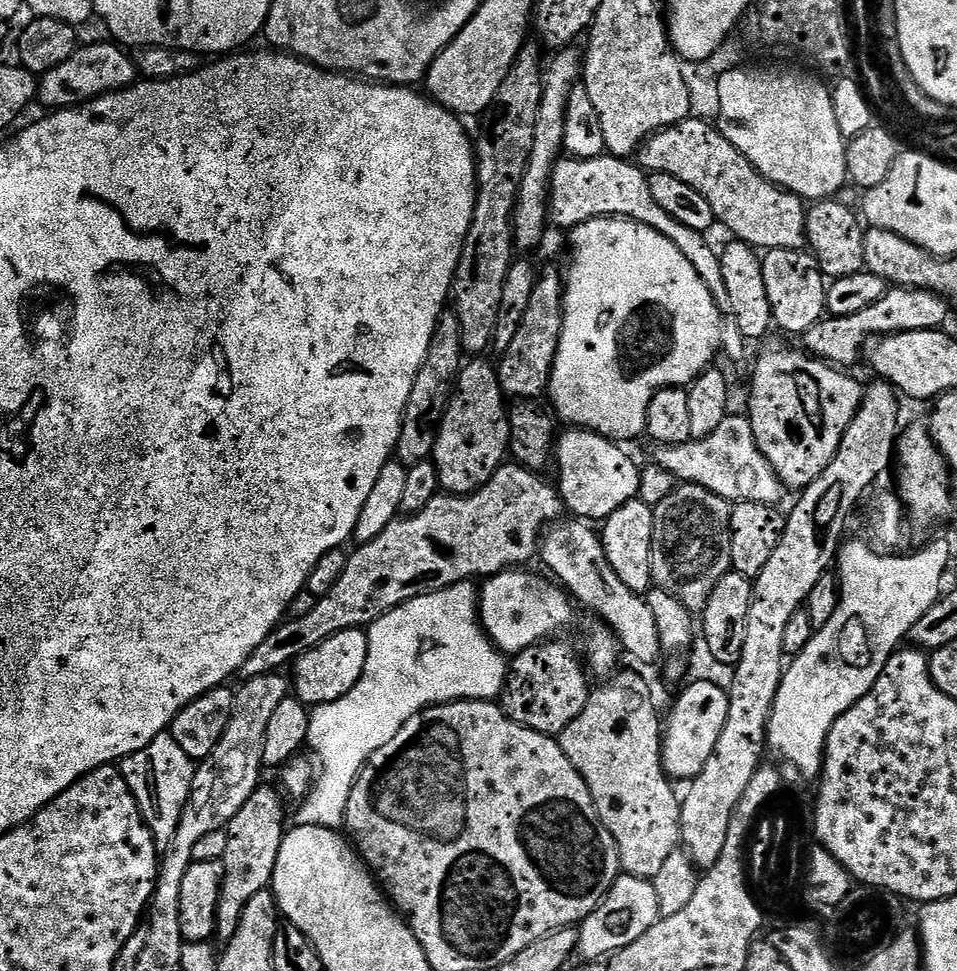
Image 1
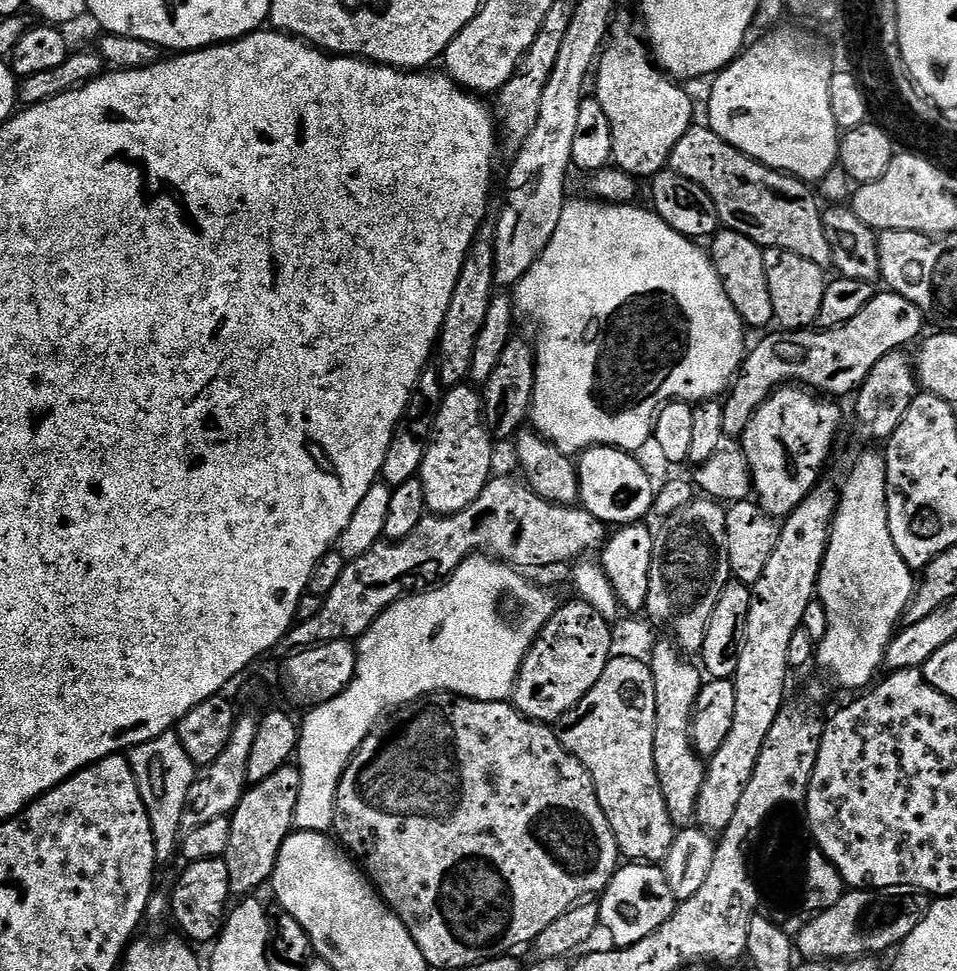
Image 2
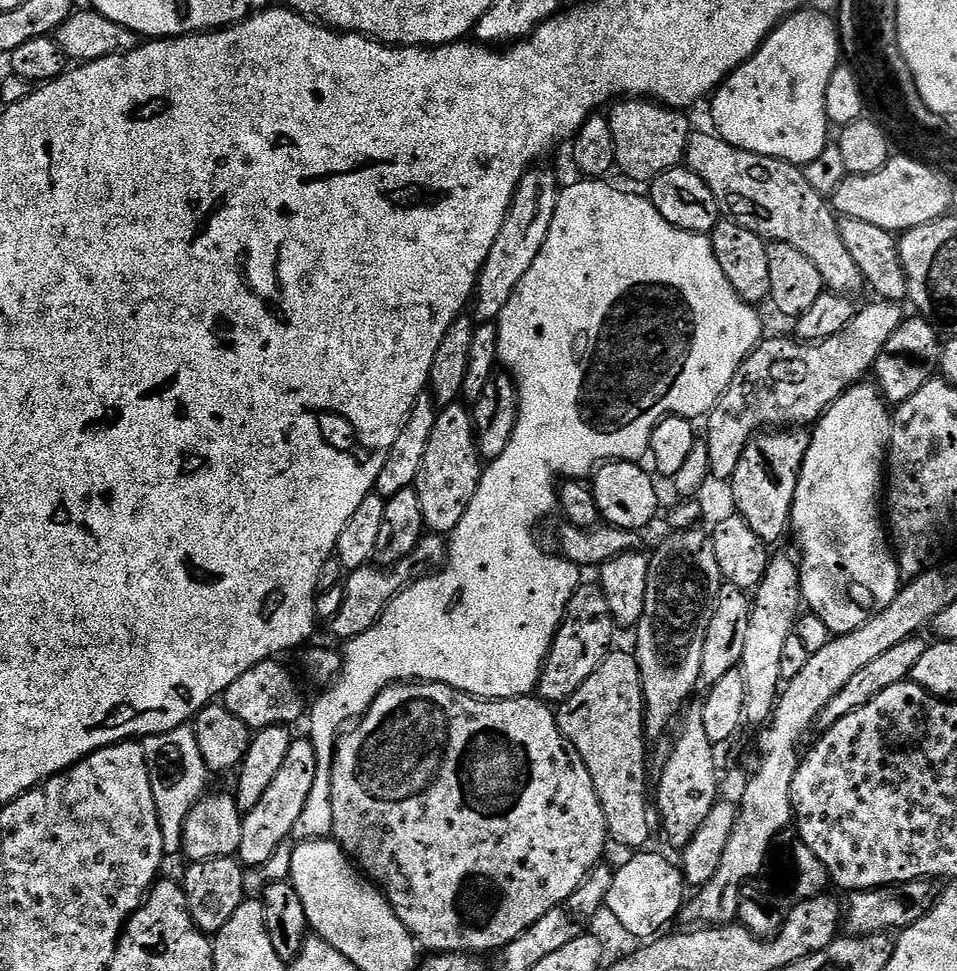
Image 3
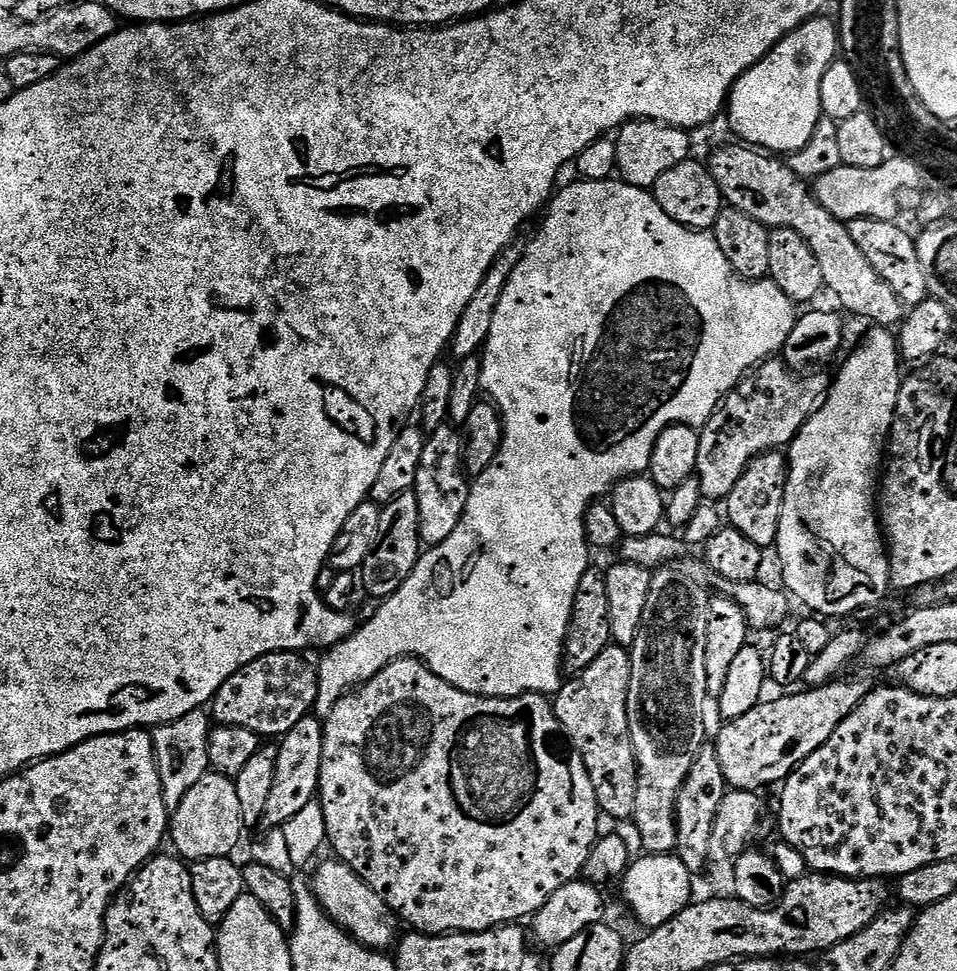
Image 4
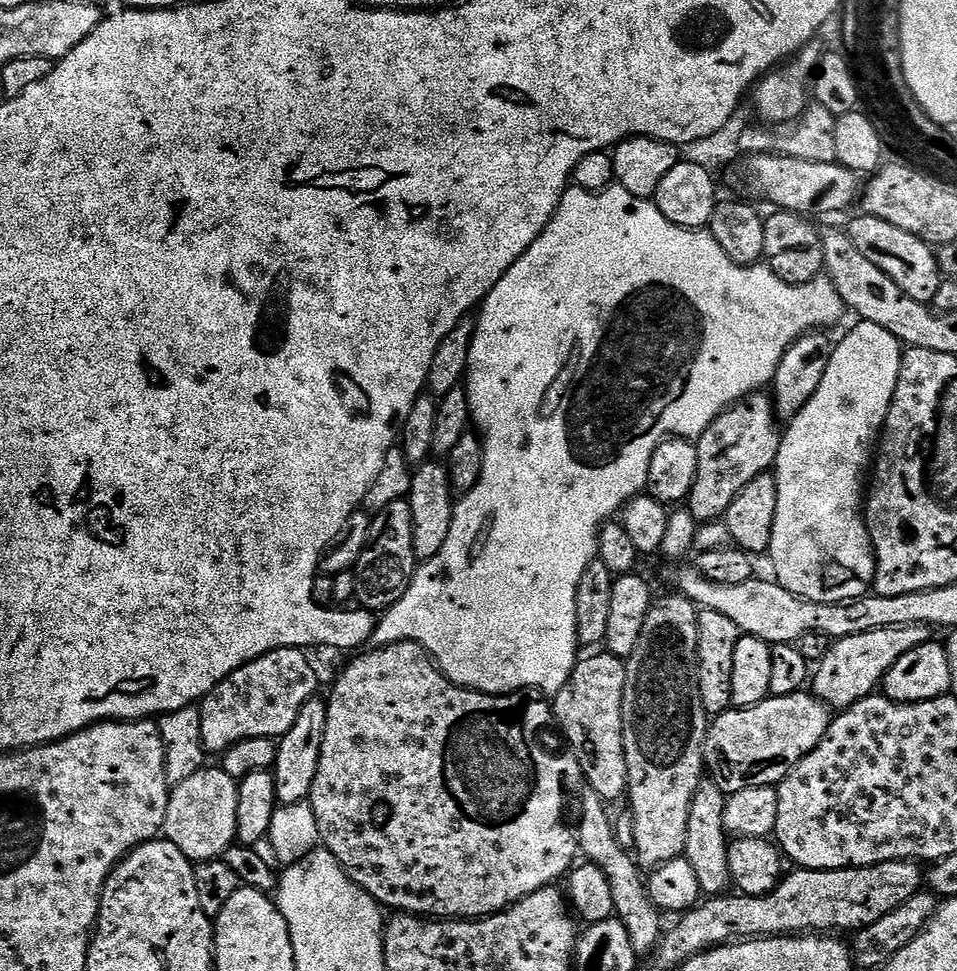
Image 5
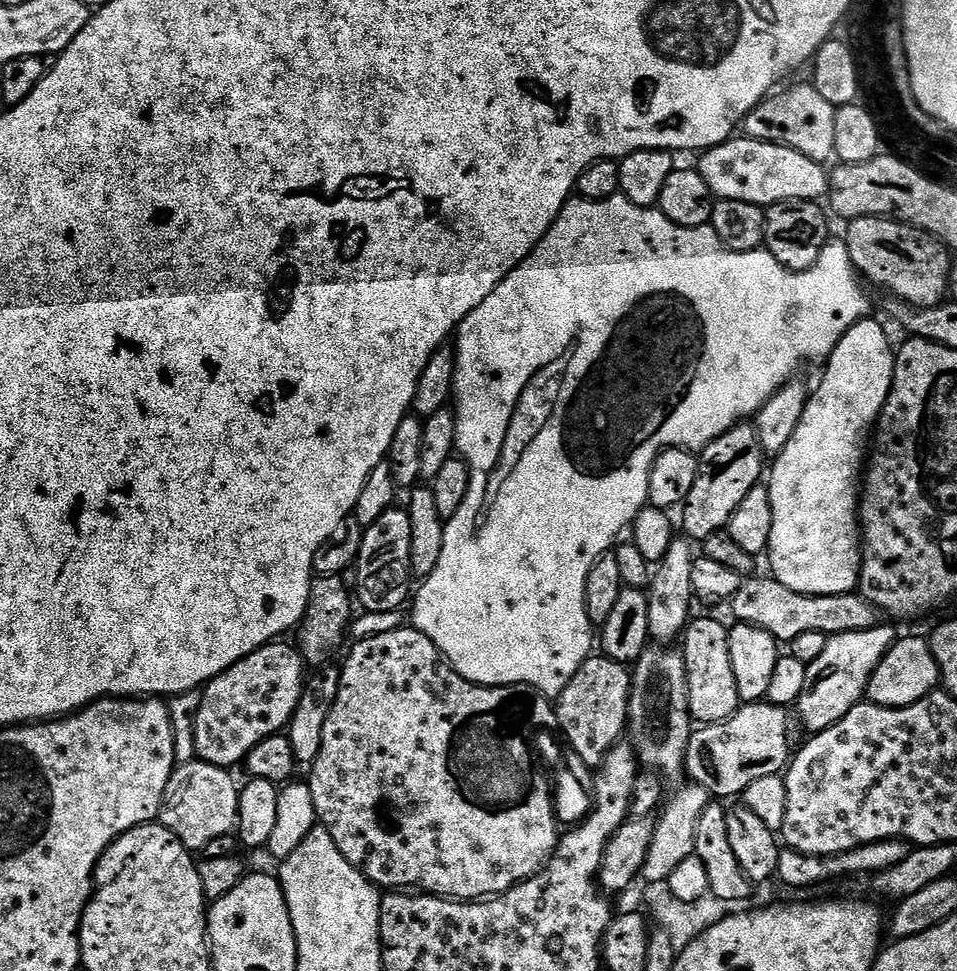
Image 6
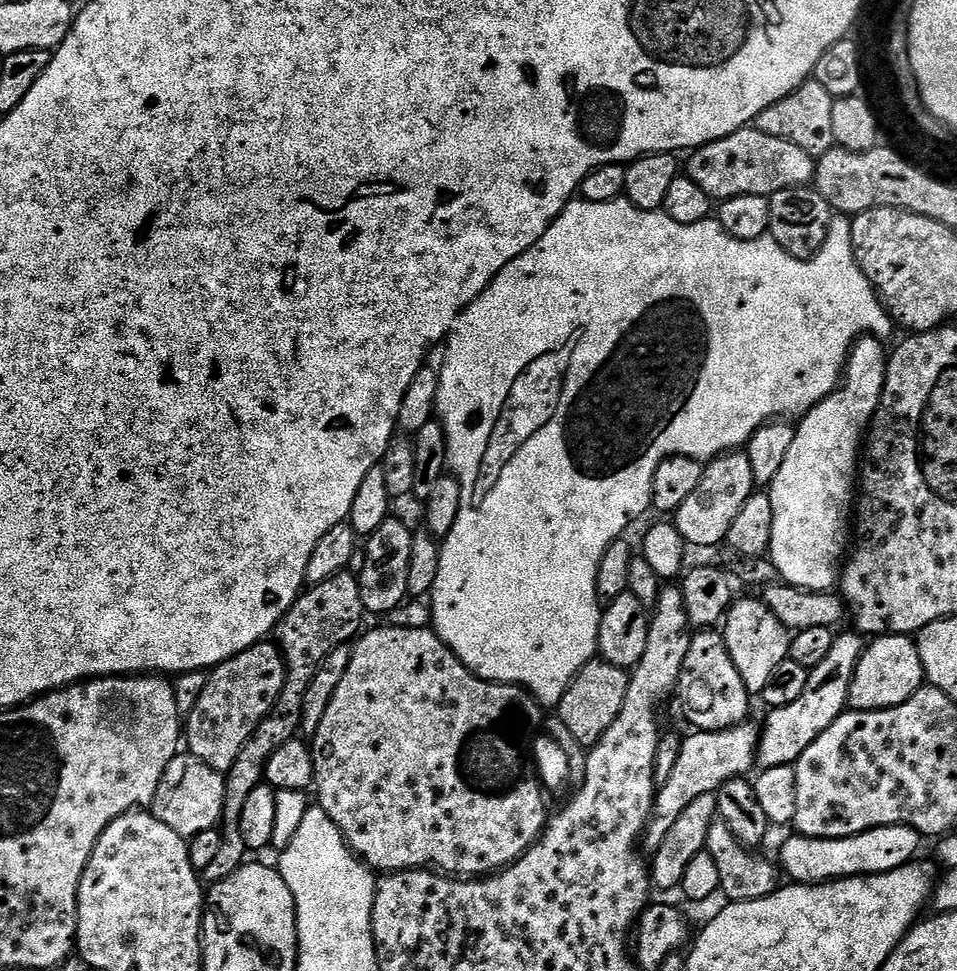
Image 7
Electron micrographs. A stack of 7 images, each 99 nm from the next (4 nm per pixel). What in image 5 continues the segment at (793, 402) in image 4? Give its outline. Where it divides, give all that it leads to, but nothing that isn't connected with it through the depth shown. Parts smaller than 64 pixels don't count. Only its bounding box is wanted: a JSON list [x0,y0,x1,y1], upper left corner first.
[686,391,781,522]

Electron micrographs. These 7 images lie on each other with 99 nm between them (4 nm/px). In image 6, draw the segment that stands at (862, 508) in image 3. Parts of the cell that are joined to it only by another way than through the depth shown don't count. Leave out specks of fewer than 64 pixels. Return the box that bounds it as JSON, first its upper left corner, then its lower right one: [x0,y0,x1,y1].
[766,318,896,594]

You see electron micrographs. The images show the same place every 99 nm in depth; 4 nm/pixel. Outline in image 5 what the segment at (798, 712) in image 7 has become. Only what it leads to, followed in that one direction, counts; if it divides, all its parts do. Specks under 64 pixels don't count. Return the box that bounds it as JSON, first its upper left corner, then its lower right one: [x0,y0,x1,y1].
[810,624,933,710]

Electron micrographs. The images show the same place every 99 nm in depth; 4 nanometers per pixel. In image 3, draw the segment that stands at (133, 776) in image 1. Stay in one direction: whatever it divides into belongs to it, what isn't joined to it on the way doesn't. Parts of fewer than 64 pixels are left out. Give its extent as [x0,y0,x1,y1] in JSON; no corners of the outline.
[142,727,210,853]

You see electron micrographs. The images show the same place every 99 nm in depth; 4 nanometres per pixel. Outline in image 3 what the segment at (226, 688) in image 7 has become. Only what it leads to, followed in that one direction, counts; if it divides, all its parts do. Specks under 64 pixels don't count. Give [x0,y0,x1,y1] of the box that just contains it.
[222,658,305,730]

